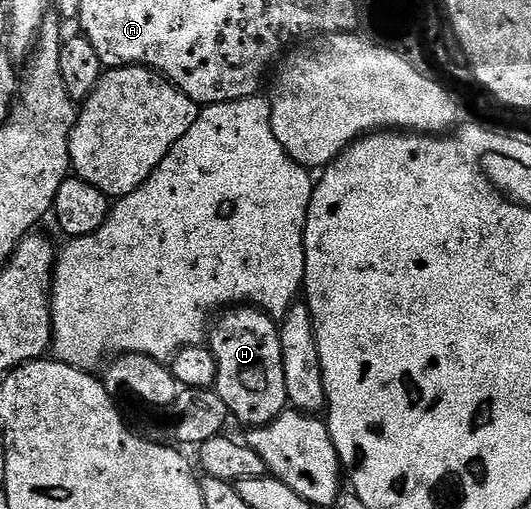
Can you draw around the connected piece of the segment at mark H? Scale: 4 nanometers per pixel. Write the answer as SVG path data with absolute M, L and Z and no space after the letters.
M248 304L222 309L208 327L207 345L217 365L217 395L234 419L252 428L271 424L285 413L289 397L283 380L281 332L265 311Z

